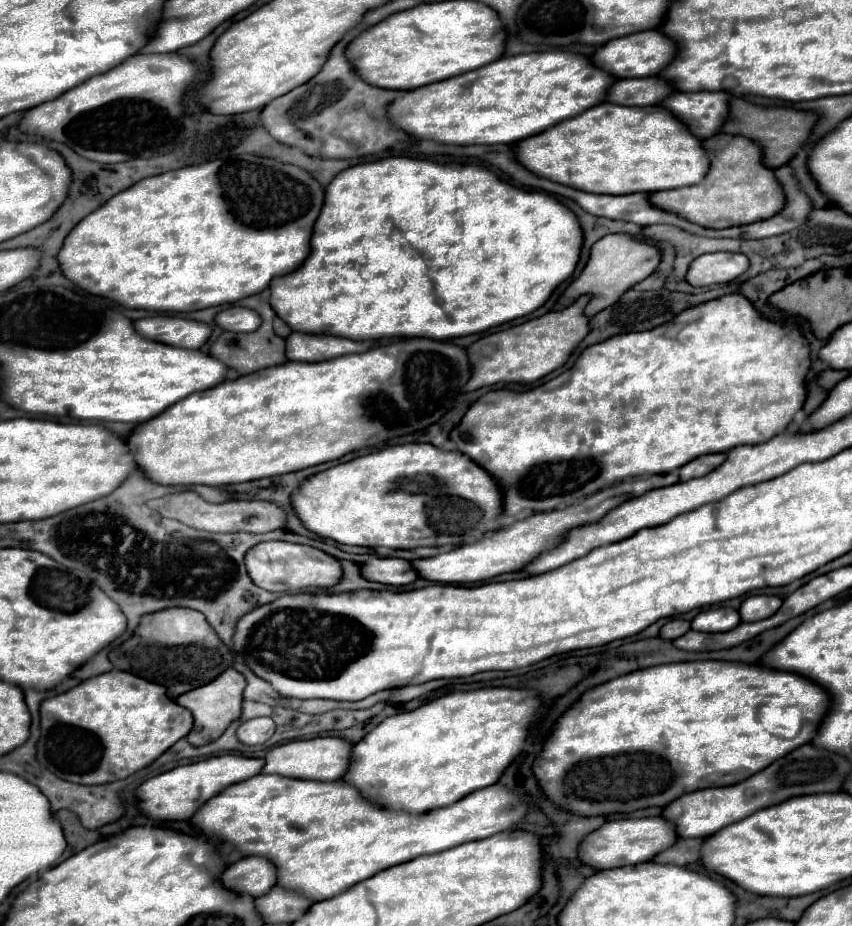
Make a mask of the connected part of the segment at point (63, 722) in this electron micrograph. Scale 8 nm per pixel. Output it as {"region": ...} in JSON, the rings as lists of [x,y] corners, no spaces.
{"region":[[[112,669],[98,677],[90,677],[70,691],[50,697],[40,707],[40,729],[42,737],[38,741],[38,761],[50,769],[60,779],[80,783],[80,785],[100,785],[124,779],[138,769],[144,769],[156,761],[164,751],[168,751],[178,739],[186,737],[192,729],[192,713],[180,707],[176,701],[168,699],[166,687],[146,681],[134,673]]]}

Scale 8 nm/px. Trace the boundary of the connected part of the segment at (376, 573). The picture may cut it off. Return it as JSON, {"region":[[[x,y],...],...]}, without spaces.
{"region":[[[382,557],[370,559],[364,565],[362,575],[368,581],[378,581],[378,583],[396,585],[396,587],[410,585],[418,579],[418,573],[410,561],[406,561],[406,559],[382,559]]]}

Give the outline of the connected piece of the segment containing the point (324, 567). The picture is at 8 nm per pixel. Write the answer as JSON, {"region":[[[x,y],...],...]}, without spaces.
{"region":[[[268,541],[252,547],[252,551],[248,551],[246,555],[246,571],[258,587],[272,593],[286,593],[304,587],[328,589],[342,579],[342,565],[336,557],[308,545],[296,545],[286,541]]]}

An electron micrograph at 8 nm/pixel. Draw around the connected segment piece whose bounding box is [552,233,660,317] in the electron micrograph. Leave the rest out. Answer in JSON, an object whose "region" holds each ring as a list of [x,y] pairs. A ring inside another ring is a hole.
{"region":[[[618,233],[616,235],[606,235],[590,247],[590,257],[588,257],[588,263],[586,263],[584,271],[580,273],[578,279],[574,279],[566,287],[566,291],[560,295],[560,299],[556,301],[552,311],[558,311],[558,309],[564,309],[564,307],[572,305],[578,299],[578,295],[590,295],[590,301],[586,305],[584,315],[594,317],[602,309],[614,305],[618,301],[618,297],[624,291],[628,291],[632,285],[646,279],[656,269],[658,263],[660,263],[660,251],[656,247],[634,241],[630,235],[618,235]]]}

